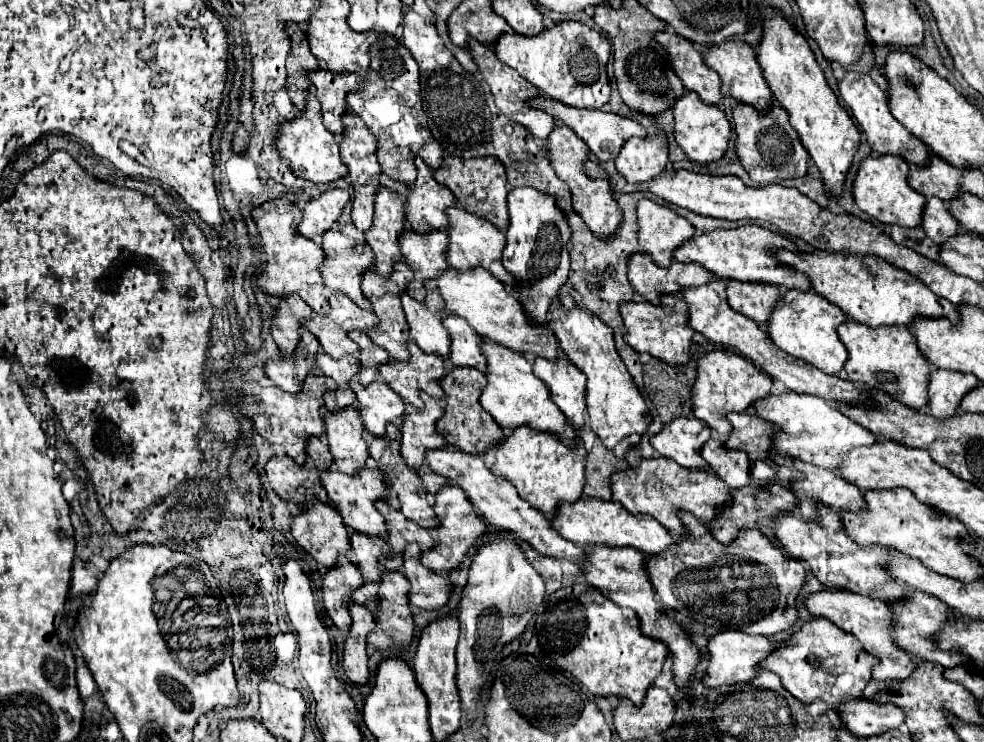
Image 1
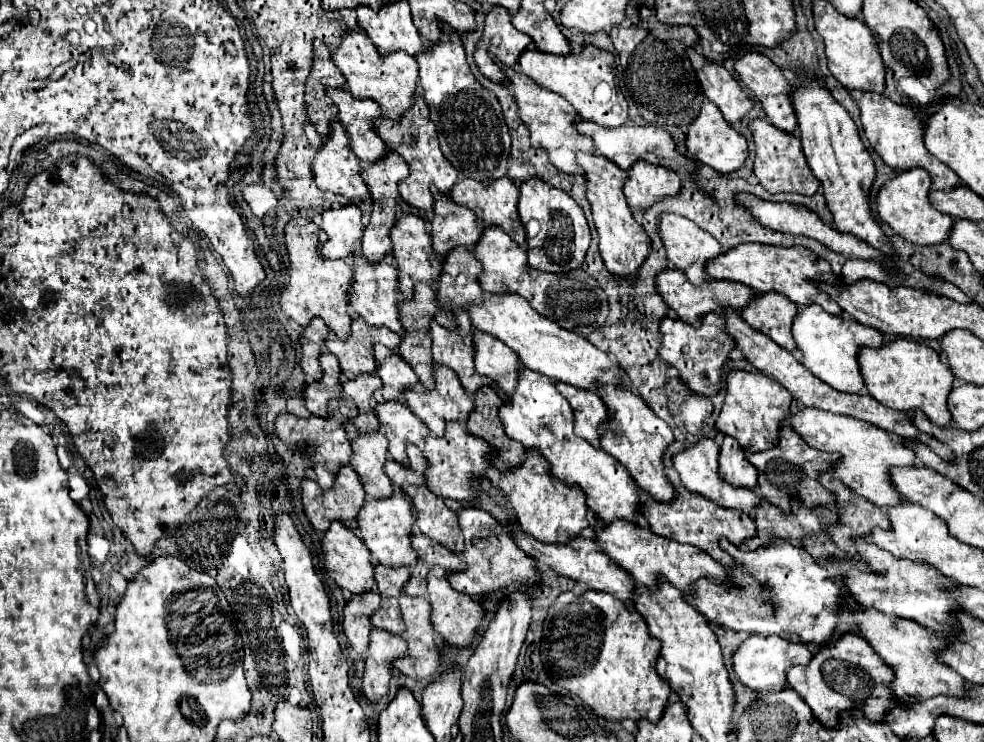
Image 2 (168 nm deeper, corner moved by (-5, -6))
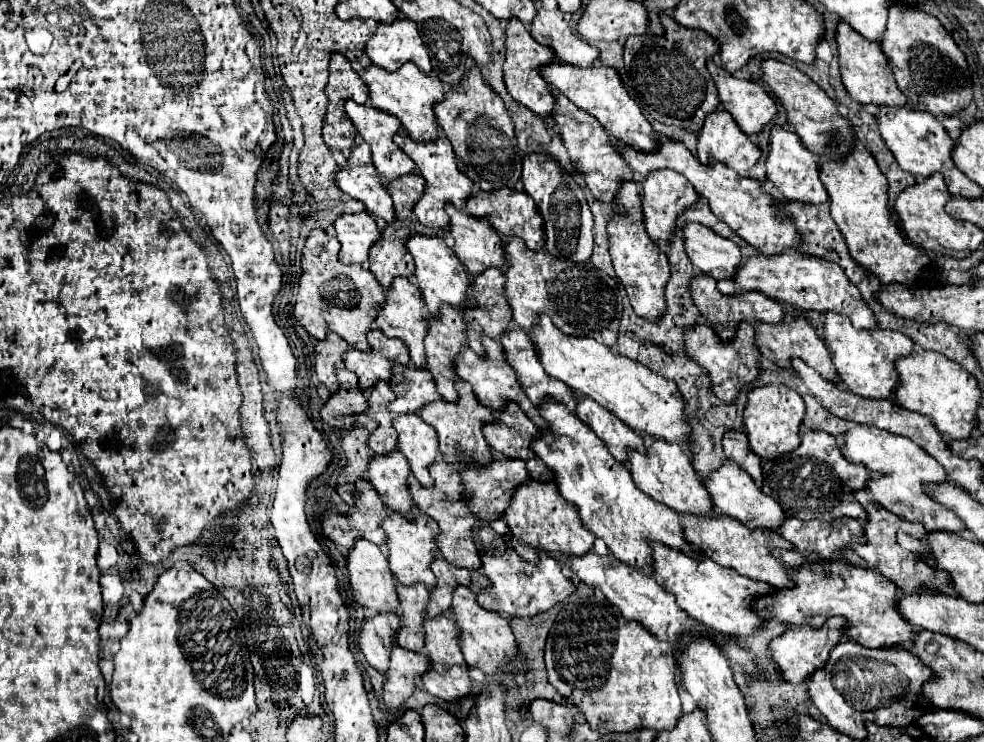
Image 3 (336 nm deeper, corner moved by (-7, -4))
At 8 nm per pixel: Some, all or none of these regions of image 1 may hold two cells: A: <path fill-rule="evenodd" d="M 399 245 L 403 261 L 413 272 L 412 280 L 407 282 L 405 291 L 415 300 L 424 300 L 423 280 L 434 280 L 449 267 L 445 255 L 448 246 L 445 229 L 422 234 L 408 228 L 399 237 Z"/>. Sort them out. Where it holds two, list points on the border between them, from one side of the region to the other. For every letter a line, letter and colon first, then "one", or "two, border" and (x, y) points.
A: one

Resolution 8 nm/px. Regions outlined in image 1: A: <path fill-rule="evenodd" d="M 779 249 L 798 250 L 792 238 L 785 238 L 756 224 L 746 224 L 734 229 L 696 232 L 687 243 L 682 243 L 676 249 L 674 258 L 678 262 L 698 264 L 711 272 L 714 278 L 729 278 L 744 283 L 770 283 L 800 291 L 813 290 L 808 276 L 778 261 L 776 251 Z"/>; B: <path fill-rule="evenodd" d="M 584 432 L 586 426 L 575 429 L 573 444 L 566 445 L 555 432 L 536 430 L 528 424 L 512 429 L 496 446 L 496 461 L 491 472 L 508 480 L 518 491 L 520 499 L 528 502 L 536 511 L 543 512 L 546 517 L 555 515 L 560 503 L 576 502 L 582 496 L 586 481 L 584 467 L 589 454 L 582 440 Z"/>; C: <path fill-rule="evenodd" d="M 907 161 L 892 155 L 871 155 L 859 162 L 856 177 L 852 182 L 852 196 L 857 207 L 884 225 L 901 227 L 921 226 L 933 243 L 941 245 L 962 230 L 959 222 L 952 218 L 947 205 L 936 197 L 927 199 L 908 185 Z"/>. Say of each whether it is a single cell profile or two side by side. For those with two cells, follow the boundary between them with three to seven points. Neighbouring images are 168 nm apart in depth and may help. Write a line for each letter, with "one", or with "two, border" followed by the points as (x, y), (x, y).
A: one
B: one
C: two, border (927, 199), (921, 209), (919, 225)

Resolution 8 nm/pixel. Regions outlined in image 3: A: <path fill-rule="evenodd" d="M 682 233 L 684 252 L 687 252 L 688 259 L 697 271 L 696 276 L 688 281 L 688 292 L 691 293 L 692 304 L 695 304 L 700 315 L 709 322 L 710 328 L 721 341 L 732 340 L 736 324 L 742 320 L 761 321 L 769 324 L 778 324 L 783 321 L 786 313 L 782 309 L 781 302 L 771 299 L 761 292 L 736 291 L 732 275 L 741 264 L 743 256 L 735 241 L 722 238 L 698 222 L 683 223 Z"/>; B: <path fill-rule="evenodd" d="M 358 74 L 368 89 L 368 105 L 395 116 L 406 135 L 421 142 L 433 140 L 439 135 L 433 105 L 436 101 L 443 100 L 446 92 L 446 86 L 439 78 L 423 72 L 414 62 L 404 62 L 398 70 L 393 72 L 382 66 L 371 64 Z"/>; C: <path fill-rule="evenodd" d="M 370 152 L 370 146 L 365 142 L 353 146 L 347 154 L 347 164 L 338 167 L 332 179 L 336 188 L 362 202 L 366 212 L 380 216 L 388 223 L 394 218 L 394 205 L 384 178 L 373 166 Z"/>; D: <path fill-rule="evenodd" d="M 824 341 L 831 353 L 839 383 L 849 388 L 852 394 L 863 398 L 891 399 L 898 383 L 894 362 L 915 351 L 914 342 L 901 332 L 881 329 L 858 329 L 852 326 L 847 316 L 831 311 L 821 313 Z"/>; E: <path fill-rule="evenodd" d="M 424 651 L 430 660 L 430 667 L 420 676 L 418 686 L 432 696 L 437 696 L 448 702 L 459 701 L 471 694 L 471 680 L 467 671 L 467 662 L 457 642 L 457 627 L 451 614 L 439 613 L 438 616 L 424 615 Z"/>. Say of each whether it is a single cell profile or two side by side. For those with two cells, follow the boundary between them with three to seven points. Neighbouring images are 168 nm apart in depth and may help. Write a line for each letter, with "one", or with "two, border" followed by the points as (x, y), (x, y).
A: two, border (697, 272), (709, 275), (715, 281), (715, 286), (719, 291), (726, 294), (736, 292)
B: one
C: one
D: one
E: one

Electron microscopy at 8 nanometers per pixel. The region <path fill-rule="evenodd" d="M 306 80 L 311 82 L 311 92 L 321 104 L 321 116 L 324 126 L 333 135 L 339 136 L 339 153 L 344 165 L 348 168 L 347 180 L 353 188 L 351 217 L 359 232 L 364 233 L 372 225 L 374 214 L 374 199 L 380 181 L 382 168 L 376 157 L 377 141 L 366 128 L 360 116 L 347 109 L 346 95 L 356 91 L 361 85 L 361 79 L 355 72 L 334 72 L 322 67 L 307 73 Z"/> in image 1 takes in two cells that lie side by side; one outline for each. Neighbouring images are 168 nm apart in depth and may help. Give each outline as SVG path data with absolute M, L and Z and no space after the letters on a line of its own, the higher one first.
M322 67L307 73L306 80L311 82L311 92L321 104L324 126L333 135L343 132L341 116L347 111L346 95L356 91L361 79L355 72L334 72Z
M347 109L341 116L343 132L339 136L339 153L344 165L348 168L347 180L353 188L354 200L352 200L351 217L359 232L364 233L372 225L374 214L374 199L380 181L382 168L376 157L377 141L375 136L366 128L360 116Z

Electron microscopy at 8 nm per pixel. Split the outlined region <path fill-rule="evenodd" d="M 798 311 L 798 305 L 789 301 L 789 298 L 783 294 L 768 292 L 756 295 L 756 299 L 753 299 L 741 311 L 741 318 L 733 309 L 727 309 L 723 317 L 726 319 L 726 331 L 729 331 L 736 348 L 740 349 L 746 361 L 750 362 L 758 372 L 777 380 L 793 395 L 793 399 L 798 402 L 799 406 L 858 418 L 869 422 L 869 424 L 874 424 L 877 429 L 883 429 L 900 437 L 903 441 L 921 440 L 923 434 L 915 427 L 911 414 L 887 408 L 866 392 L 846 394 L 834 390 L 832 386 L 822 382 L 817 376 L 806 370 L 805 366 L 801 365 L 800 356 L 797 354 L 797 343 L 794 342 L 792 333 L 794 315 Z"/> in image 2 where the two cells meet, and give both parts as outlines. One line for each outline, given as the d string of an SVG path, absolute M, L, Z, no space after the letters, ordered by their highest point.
M768 292L756 295L756 299L753 299L741 311L741 317L751 328L769 336L784 350L797 352L798 348L793 339L792 326L794 315L798 311L798 305L789 301L789 298L783 294Z
M727 309L723 317L726 319L726 331L729 331L730 337L734 339L736 348L740 349L746 361L750 362L758 372L762 372L762 374L773 378L773 380L777 380L781 386L785 387L793 395L793 399L798 402L799 406L858 418L864 422L869 422L869 424L874 424L874 426L877 426L877 429L883 429L890 434L900 437L903 441L916 441L923 438L922 432L915 427L911 414L887 408L887 406L880 404L878 400L875 400L873 396L866 392L846 394L845 392L834 390L832 386L822 382L817 376L806 370L805 366L801 365L800 356L797 352L784 350L782 346L778 346L769 336L765 336L765 334L761 334L758 330L751 328L747 322L742 320L742 317L738 316L736 310Z

